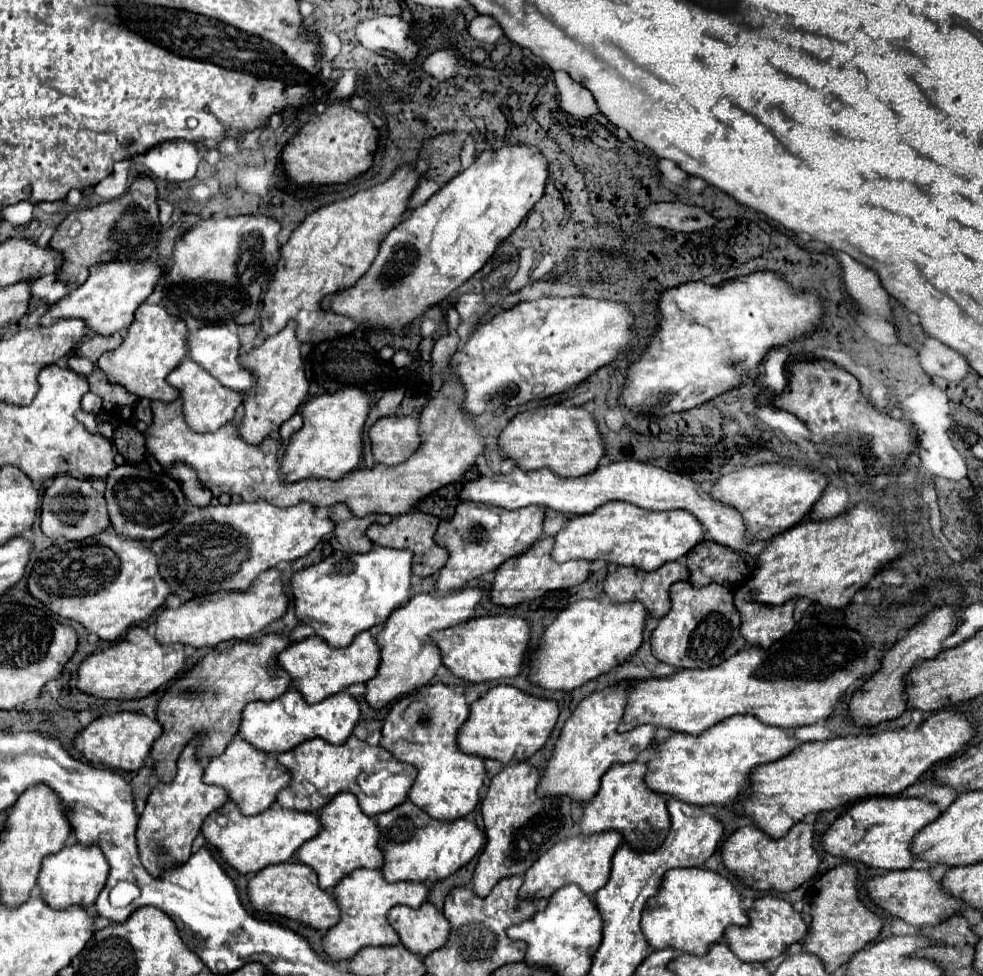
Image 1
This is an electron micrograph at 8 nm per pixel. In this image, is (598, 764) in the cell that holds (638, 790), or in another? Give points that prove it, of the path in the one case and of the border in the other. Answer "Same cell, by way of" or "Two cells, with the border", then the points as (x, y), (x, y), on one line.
Two cells, with the border (582, 805), (589, 802), (597, 794), (601, 787), (602, 777), (611, 766), (635, 761)

